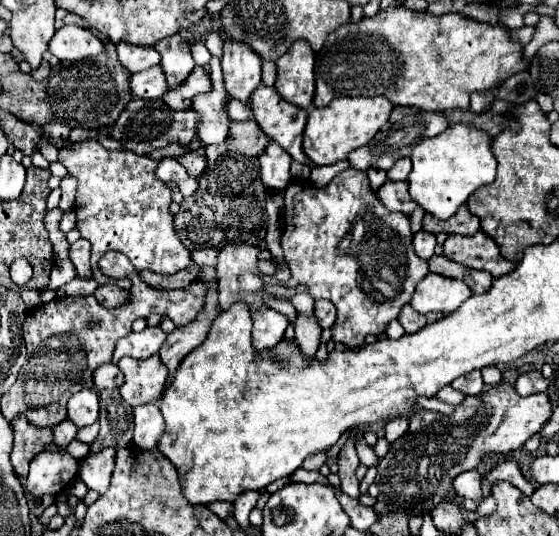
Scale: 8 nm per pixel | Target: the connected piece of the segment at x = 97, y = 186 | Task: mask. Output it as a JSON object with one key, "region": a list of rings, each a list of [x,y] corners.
{"region":[[[81,141],[59,149],[59,163],[79,181],[73,211],[81,237],[91,243],[93,279],[97,279],[99,285],[113,283],[125,291],[131,287],[131,281],[115,281],[101,275],[97,263],[107,251],[121,251],[137,271],[149,269],[153,273],[171,275],[191,265],[189,251],[177,237],[169,215],[171,189],[155,175],[157,159],[141,157],[131,151],[107,151],[97,141]]]}

